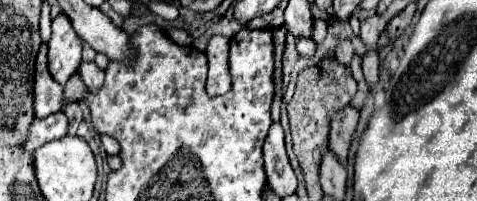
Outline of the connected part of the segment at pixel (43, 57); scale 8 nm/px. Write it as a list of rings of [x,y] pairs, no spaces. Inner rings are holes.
[[[42,43],[36,59],[36,75],[34,75],[34,111],[36,117],[48,117],[52,113],[62,111],[62,95],[64,87],[50,77],[48,71],[48,44]]]

